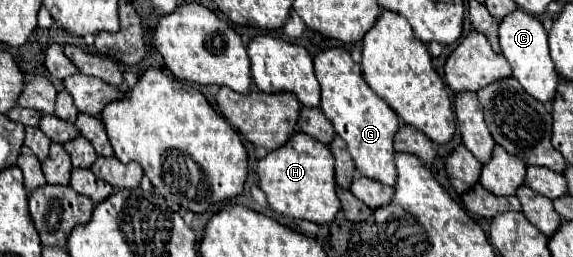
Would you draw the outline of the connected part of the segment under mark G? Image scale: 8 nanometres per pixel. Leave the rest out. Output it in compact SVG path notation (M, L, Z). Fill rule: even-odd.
M330 47L314 55L316 79L322 87L320 109L332 121L336 133L346 141L348 151L356 163L358 175L394 185L394 147L392 137L398 131L398 115L364 83L362 69L352 61L350 53L342 47Z

